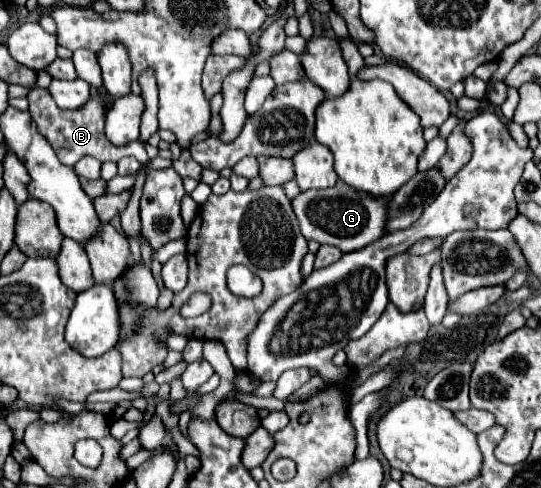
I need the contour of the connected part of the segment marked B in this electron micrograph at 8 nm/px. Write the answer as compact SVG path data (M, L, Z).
M34 87L28 95L30 101L30 115L32 121L36 123L36 129L40 129L40 135L46 137L46 141L52 145L52 149L56 149L56 155L60 157L60 163L74 167L82 157L94 157L102 163L106 161L114 161L118 163L122 157L132 155L136 157L140 163L148 161L146 149L140 141L130 141L128 145L112 145L106 135L104 135L104 113L106 113L106 101L102 99L102 95L96 95L88 101L88 105L84 105L84 109L60 109L56 107L56 103L52 101L50 93L46 89Z

